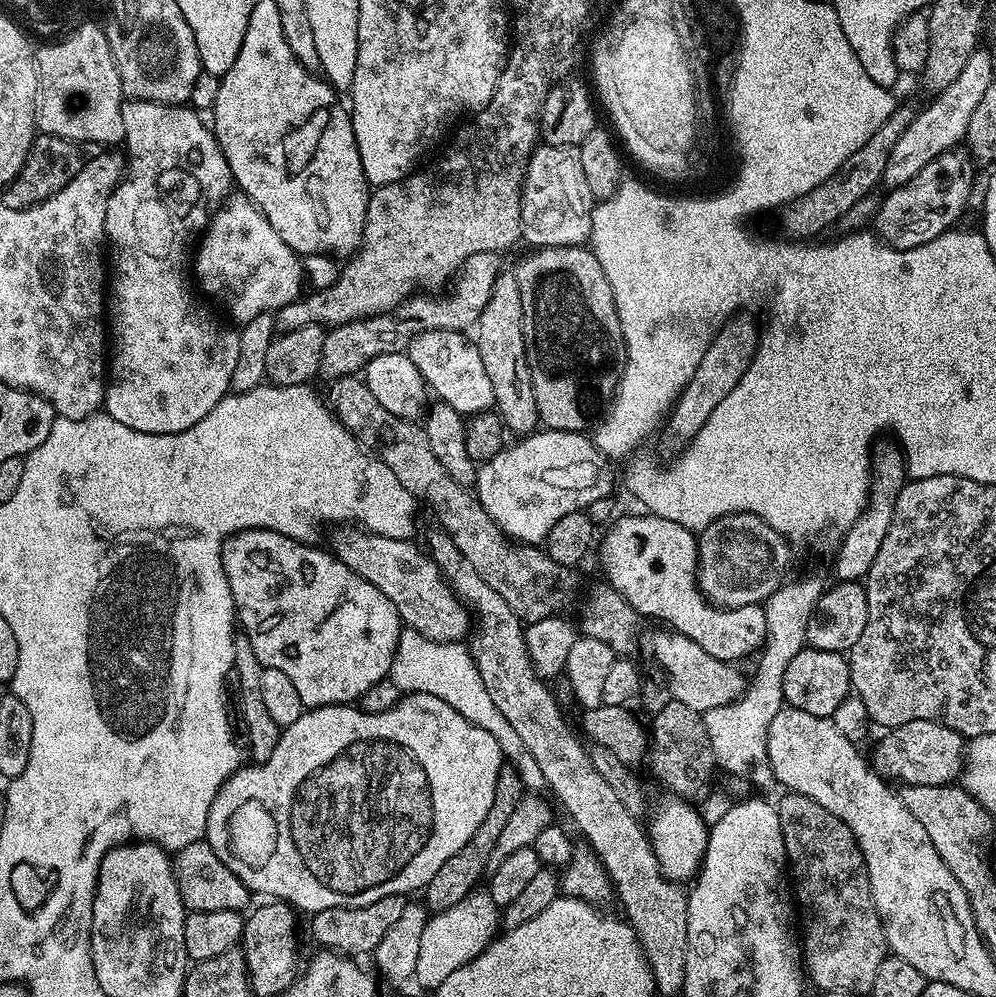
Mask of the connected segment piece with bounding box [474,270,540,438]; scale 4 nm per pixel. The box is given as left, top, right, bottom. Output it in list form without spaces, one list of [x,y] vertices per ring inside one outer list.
[[[501,271],[494,282],[490,300],[480,311],[474,325],[474,343],[482,354],[482,367],[494,389],[495,411],[500,413],[505,429],[513,437],[523,438],[537,431],[540,424],[538,406],[534,402],[534,386],[530,382],[530,366],[526,362],[526,342],[522,326],[522,294],[518,290],[515,271]]]

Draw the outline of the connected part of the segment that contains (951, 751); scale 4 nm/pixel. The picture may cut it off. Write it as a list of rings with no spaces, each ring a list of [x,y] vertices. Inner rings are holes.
[[[933,720],[906,722],[906,726],[889,728],[884,737],[876,744],[870,755],[870,763],[876,773],[889,781],[901,780],[904,786],[938,786],[951,785],[952,780],[961,775],[966,755],[966,740],[950,726]]]

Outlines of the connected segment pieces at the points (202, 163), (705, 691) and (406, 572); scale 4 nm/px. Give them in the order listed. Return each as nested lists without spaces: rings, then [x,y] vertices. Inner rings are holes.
[[[125,99],[122,103],[122,122],[124,123],[124,138],[122,141],[123,147],[128,147],[126,151],[126,171],[119,184],[116,185],[114,191],[108,195],[108,205],[106,206],[106,222],[104,223],[104,234],[107,243],[110,245],[110,283],[106,288],[106,328],[110,333],[110,367],[106,372],[106,387],[104,389],[104,402],[102,405],[103,411],[108,413],[110,418],[114,418],[114,422],[122,422],[122,426],[130,426],[130,430],[138,430],[139,432],[145,432],[146,434],[178,434],[182,430],[190,430],[194,426],[194,422],[202,422],[202,418],[206,418],[206,414],[210,414],[210,410],[214,410],[214,406],[218,406],[218,402],[223,396],[229,395],[232,387],[232,379],[234,378],[234,365],[238,363],[238,338],[240,337],[239,331],[235,327],[227,328],[224,324],[219,324],[212,316],[207,316],[204,312],[191,312],[192,308],[192,296],[188,293],[188,280],[190,284],[190,276],[184,273],[184,263],[189,263],[190,249],[193,247],[194,240],[191,240],[191,236],[195,237],[197,233],[201,231],[207,225],[211,215],[224,203],[226,197],[229,195],[230,189],[233,187],[234,181],[232,179],[232,171],[230,166],[226,162],[226,158],[222,154],[220,149],[220,143],[216,141],[216,133],[211,127],[208,128],[200,121],[202,118],[199,111],[193,110],[188,106],[181,106],[179,104],[159,104],[152,101],[140,101]]]
[[[660,631],[664,632],[656,632],[649,638],[648,648],[657,666],[664,671],[664,680],[668,683],[667,695],[671,699],[703,714],[706,710],[714,710],[714,706],[732,704],[744,695],[746,676],[736,669],[739,667],[735,663],[714,658],[714,654],[706,654],[698,642],[686,638],[680,632]]]
[[[336,526],[331,529],[332,545],[331,551],[346,566],[350,566],[350,570],[354,570],[354,574],[358,574],[362,578],[366,578],[374,586],[378,586],[378,590],[382,590],[382,594],[386,594],[386,598],[390,598],[390,602],[394,602],[394,606],[398,610],[401,621],[405,625],[408,624],[420,636],[425,636],[425,641],[431,642],[436,646],[452,646],[460,640],[464,635],[467,637],[470,632],[470,624],[468,628],[468,616],[470,620],[470,612],[463,600],[453,592],[448,581],[440,572],[432,557],[427,551],[422,550],[416,544],[412,544],[411,539],[395,540],[394,538],[386,538],[377,532],[370,532],[360,526]]]

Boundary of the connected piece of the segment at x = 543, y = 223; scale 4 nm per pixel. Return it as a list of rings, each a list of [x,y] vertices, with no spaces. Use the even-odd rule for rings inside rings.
[[[541,143],[532,151],[528,168],[524,171],[524,186],[520,189],[520,235],[523,243],[536,248],[583,245],[592,234],[592,209],[594,197],[586,186],[586,173],[582,170],[579,147],[550,146]]]

